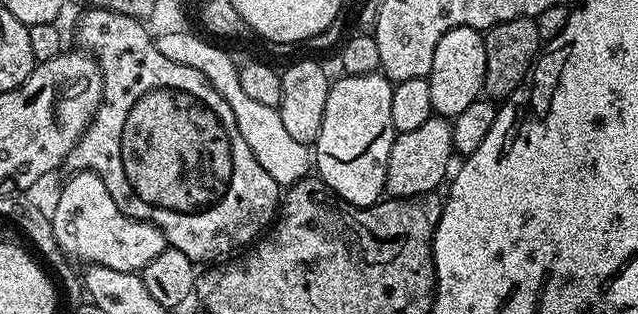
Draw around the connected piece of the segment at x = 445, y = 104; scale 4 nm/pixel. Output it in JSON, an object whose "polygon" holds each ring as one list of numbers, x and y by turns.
{"polygon":[[461,26,449,30,437,42,433,50,431,73,425,77,429,82,429,98,433,98,432,113,444,118,453,118,465,110,474,100,480,99,485,82,485,42,484,33,478,28]]}

